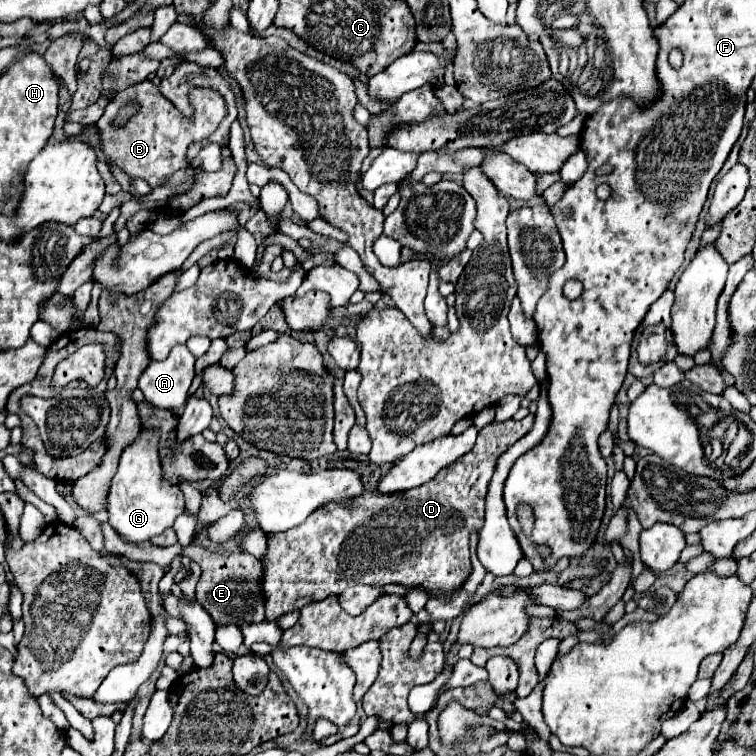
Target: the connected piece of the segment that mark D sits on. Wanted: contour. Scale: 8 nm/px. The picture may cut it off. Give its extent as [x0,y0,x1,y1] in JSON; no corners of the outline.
[260,415,534,621]

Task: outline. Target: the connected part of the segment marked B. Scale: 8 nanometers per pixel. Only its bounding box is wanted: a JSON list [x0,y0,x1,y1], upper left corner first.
[96,79,226,189]

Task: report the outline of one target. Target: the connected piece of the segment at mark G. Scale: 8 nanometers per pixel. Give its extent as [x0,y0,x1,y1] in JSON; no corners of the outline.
[106,429,184,543]

